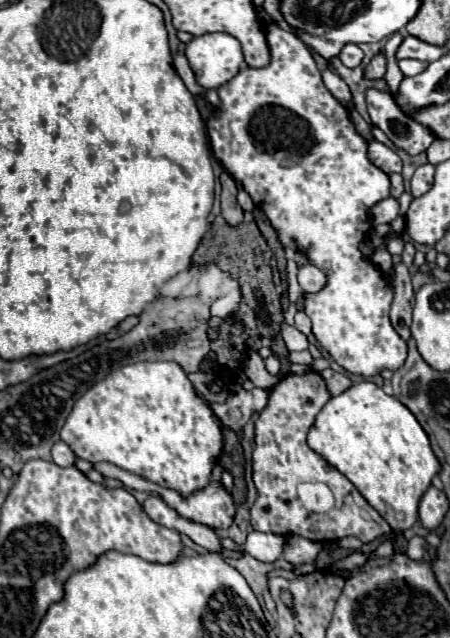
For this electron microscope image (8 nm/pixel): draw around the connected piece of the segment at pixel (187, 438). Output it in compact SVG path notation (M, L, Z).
M139 361L139 365L123 365L123 369L111 371L99 385L93 385L79 401L75 401L61 429L61 439L79 459L89 463L113 463L161 487L175 489L183 497L189 497L211 483L211 469L223 451L223 435L213 421L213 411L195 395L187 373L177 363L169 361Z

